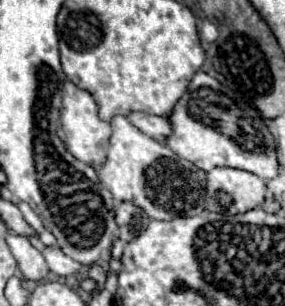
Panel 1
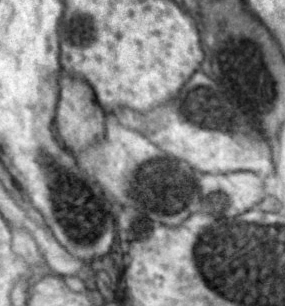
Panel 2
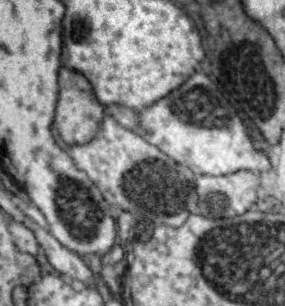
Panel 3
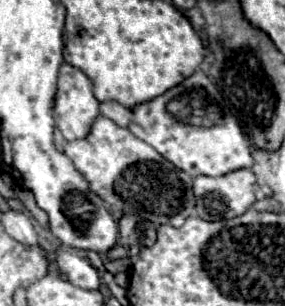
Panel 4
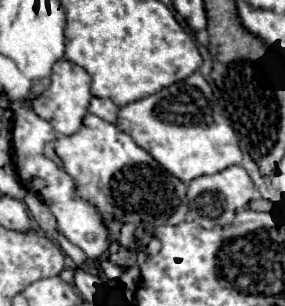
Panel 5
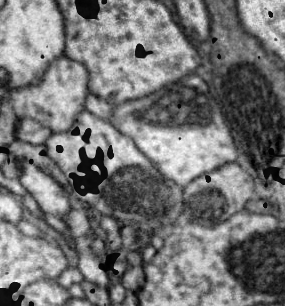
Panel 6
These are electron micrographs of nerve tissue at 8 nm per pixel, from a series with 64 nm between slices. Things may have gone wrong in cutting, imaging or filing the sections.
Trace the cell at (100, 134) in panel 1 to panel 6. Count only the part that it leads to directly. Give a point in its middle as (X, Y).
(54, 102)

